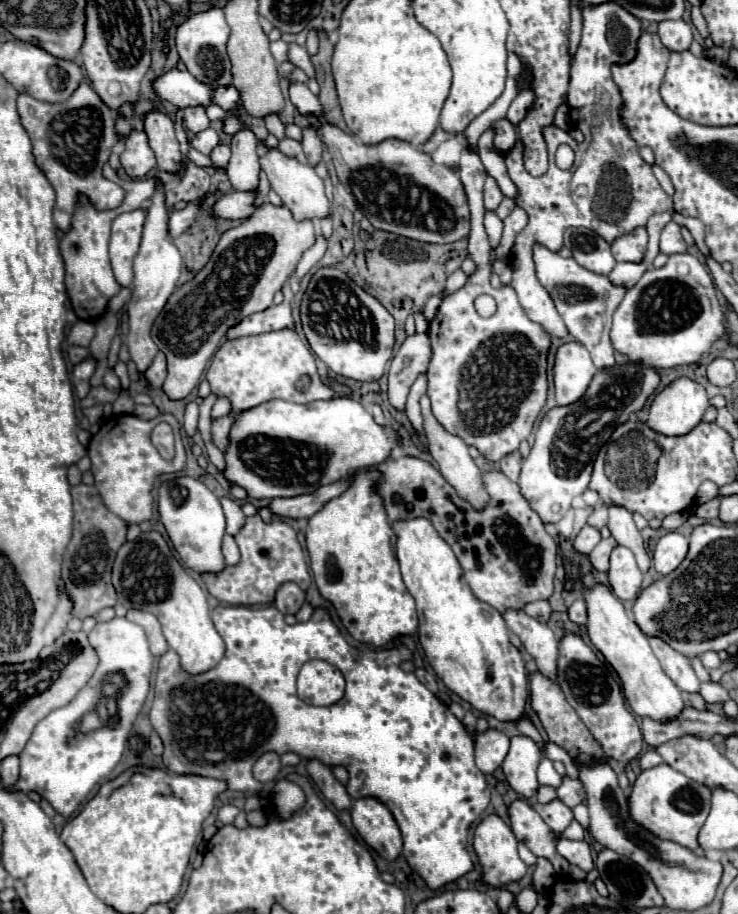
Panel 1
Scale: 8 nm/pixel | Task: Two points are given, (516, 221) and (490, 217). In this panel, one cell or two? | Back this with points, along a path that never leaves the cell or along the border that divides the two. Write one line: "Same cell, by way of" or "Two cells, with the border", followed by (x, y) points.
Two cells, with the border (493, 249), (499, 247), (501, 236), (503, 233), (503, 221)

